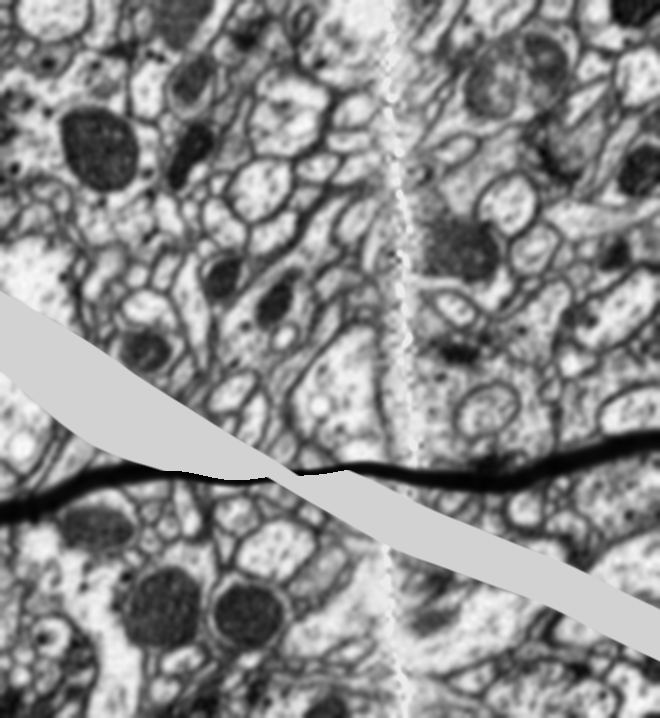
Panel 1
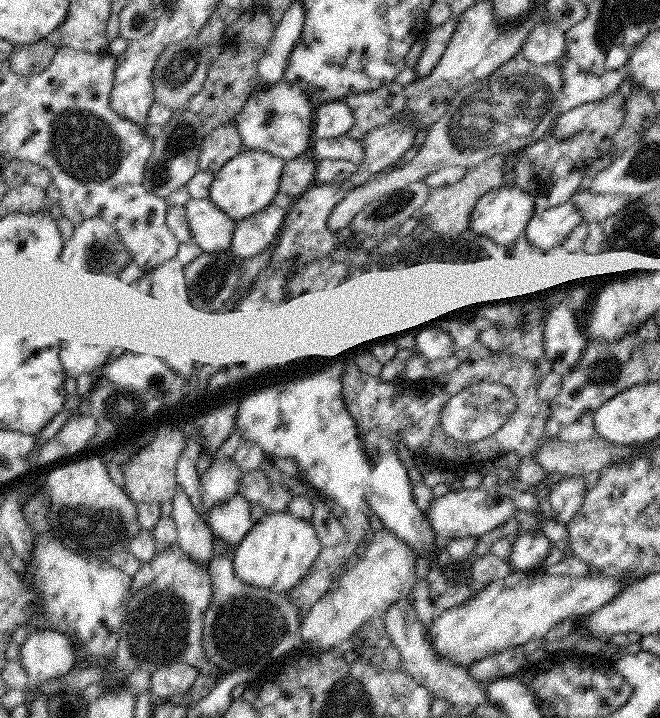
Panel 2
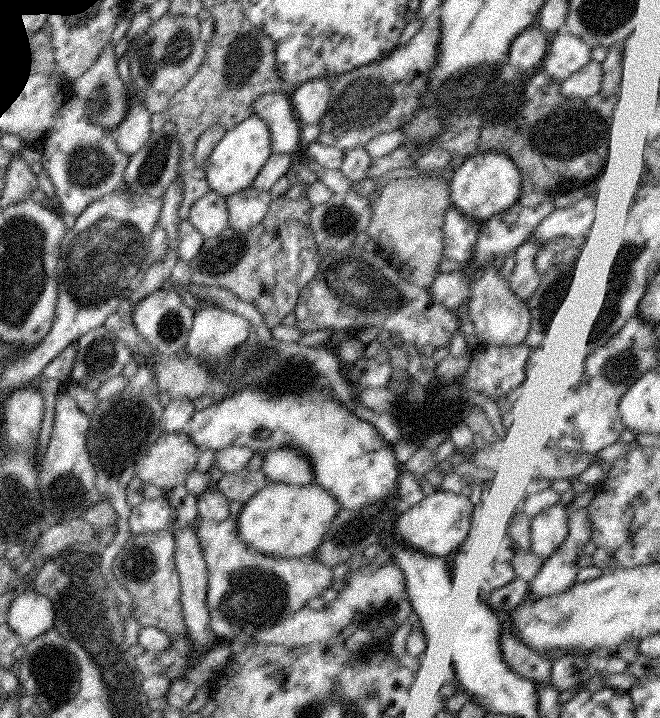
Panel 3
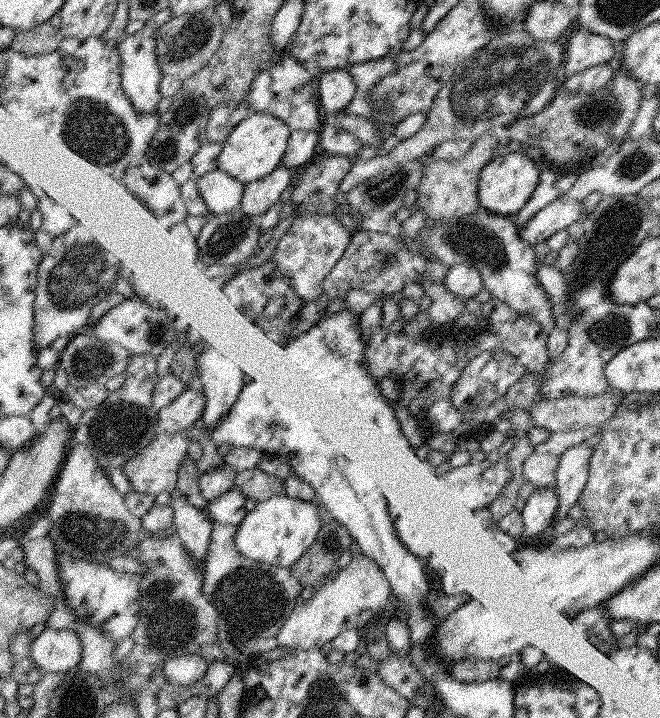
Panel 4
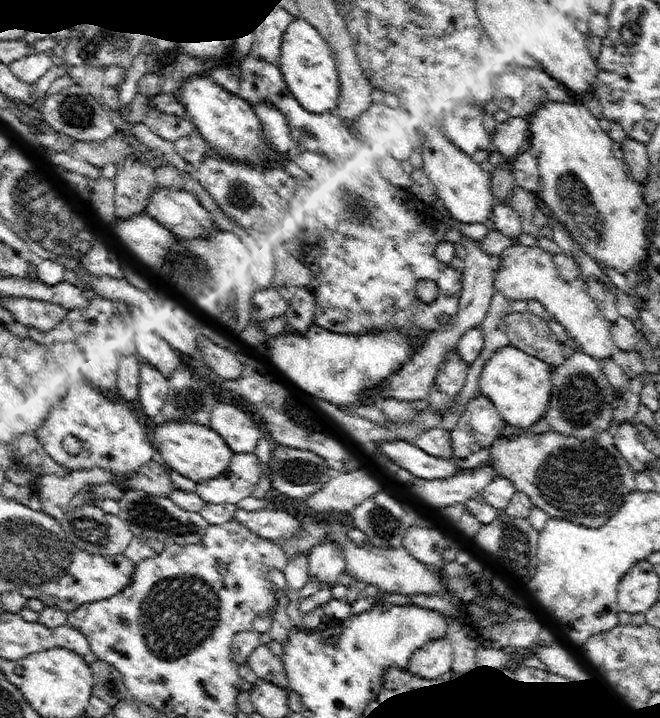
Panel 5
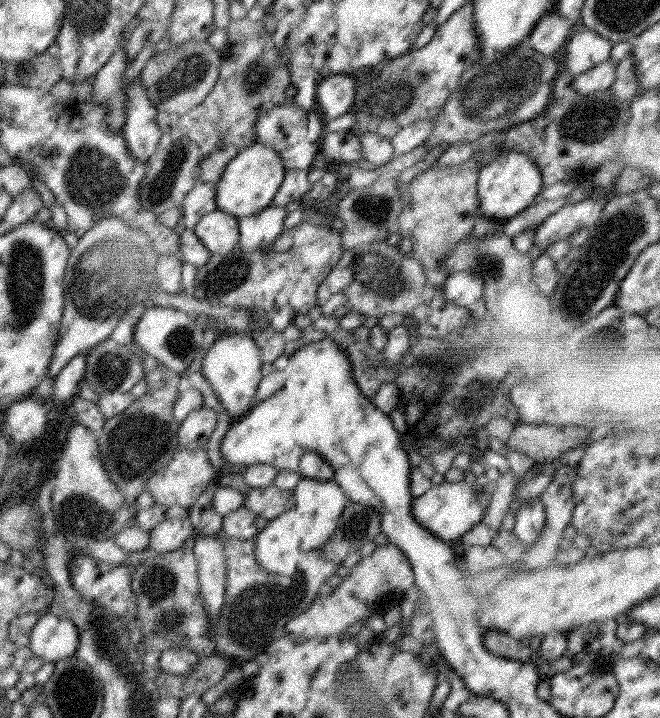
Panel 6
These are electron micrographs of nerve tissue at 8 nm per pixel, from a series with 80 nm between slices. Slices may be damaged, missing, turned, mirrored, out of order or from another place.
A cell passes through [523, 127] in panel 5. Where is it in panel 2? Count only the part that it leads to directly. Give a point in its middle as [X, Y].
[528, 551]

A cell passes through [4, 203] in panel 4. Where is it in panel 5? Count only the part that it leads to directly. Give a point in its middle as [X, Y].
[267, 661]

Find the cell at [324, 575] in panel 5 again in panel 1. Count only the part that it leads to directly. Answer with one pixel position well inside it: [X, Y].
[144, 307]

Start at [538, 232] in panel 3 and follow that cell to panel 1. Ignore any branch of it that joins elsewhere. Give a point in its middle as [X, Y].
[531, 253]

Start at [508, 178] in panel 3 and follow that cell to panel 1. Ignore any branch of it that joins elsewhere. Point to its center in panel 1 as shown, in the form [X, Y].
[511, 204]

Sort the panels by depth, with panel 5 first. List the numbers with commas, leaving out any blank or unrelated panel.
5, 1, 2, 4, 6, 3

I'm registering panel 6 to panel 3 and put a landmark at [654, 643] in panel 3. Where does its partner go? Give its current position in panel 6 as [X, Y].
[637, 623]

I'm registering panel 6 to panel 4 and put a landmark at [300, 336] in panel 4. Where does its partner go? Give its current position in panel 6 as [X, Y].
[297, 348]

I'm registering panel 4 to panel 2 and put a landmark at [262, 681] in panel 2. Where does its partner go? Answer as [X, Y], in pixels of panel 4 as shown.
[256, 705]

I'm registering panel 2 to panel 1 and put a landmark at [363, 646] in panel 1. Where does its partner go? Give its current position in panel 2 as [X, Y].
[374, 625]

